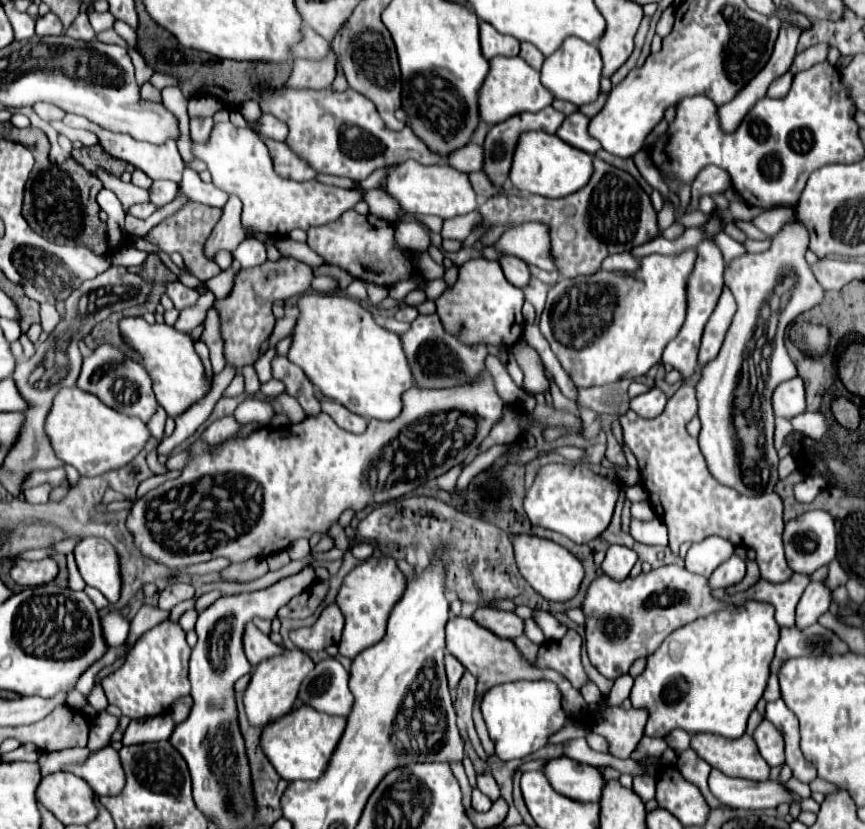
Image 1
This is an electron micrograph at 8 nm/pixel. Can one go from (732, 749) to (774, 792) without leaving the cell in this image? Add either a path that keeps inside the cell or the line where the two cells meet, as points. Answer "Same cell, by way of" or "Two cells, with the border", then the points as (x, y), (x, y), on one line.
Two cells, with the border (712, 767), (720, 770), (727, 776), (735, 778), (744, 778), (754, 780), (755, 782), (770, 780)

